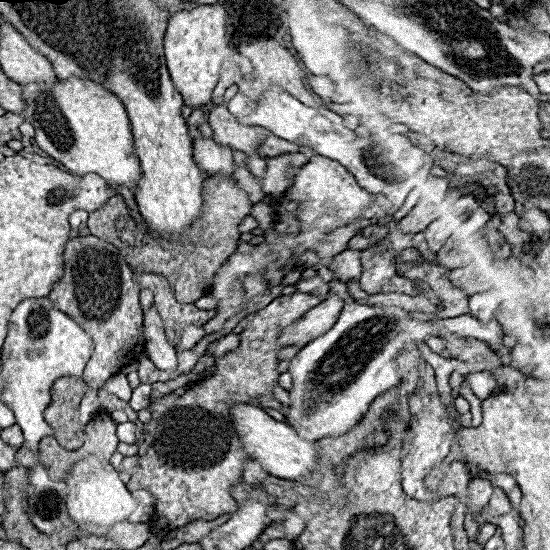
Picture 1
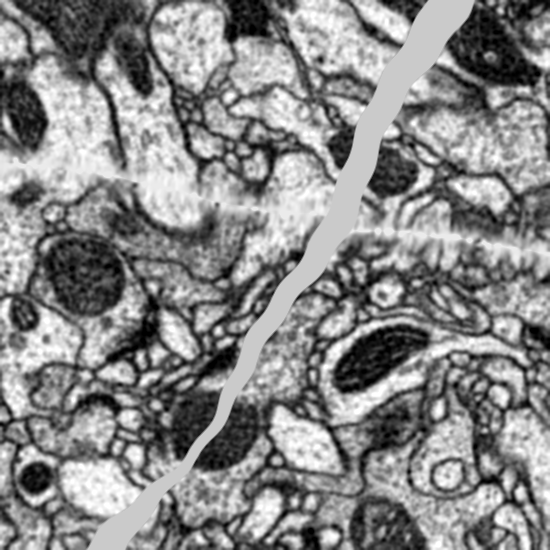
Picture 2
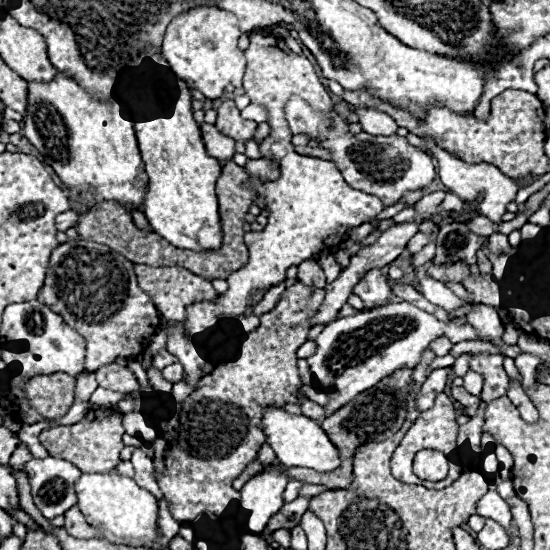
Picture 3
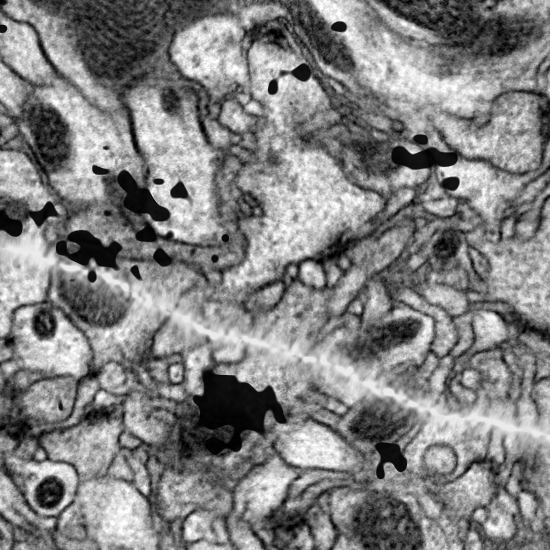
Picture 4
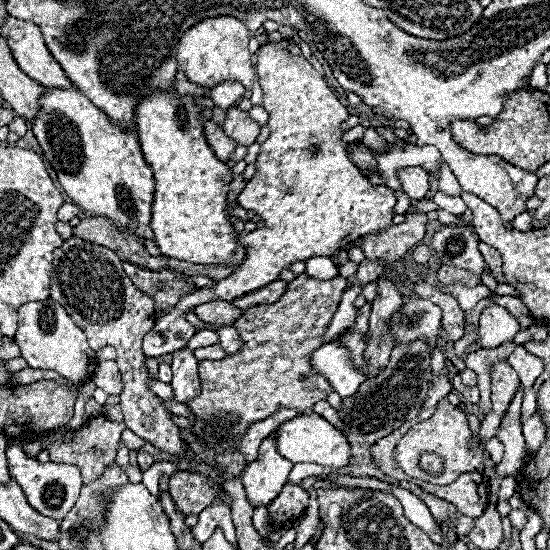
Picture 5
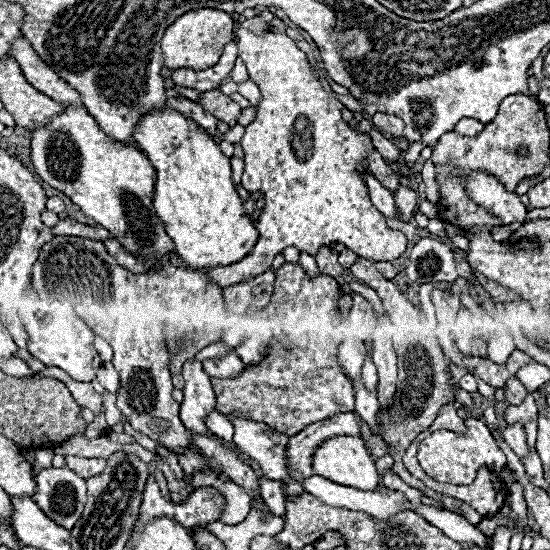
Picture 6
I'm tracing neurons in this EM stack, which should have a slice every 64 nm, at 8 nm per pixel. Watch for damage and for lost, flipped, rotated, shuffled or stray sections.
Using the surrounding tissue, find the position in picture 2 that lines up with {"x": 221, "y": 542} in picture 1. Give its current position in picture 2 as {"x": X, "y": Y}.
{"x": 237, "y": 544}

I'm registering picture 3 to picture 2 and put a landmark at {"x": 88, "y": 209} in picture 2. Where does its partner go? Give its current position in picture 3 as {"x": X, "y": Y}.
{"x": 98, "y": 219}

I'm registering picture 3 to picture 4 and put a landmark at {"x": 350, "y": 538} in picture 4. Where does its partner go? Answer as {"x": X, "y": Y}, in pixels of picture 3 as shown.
{"x": 341, "y": 544}

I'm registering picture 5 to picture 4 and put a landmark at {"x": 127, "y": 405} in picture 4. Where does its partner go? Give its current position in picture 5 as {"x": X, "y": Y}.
{"x": 126, "y": 405}

